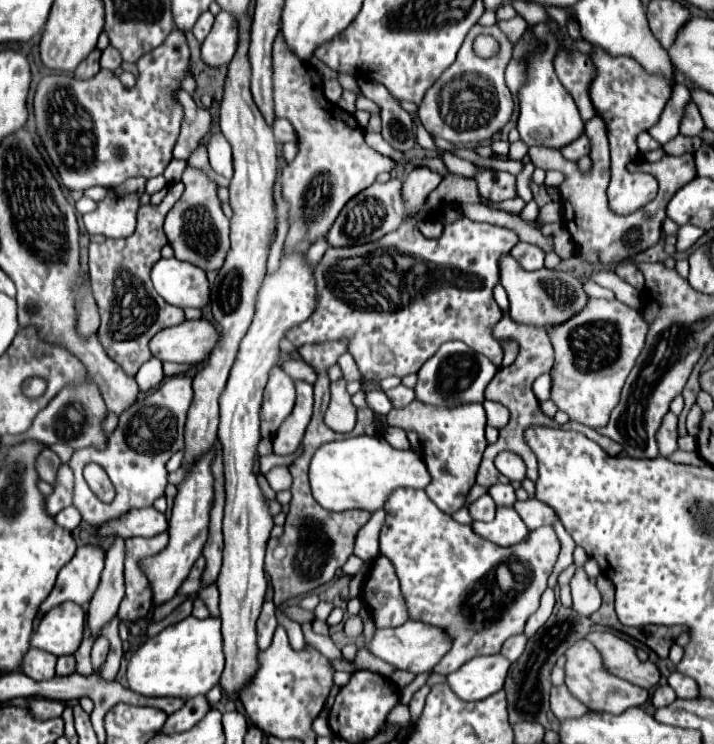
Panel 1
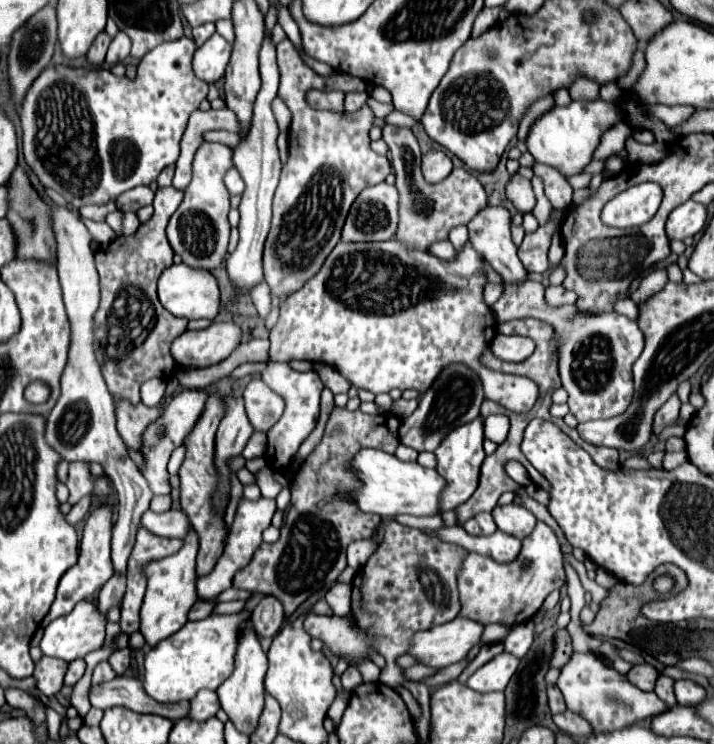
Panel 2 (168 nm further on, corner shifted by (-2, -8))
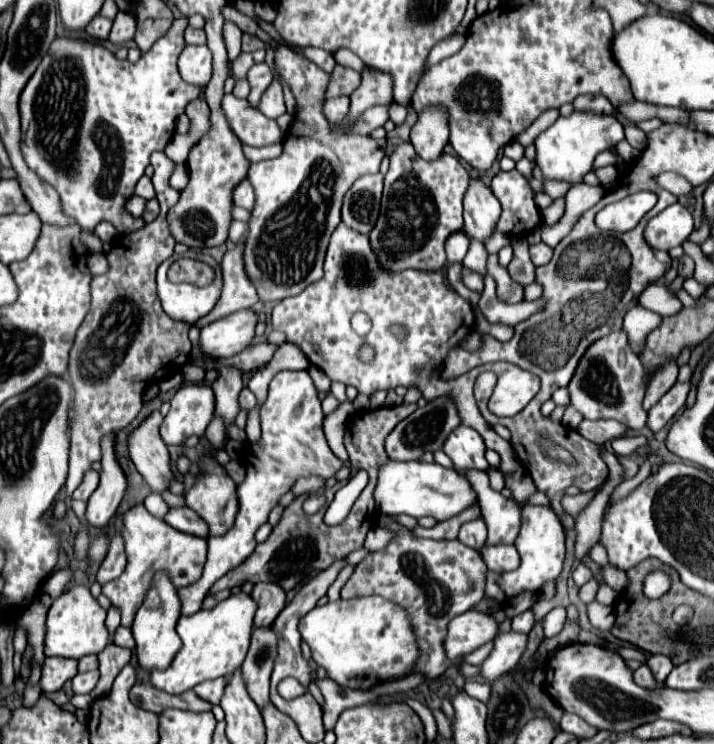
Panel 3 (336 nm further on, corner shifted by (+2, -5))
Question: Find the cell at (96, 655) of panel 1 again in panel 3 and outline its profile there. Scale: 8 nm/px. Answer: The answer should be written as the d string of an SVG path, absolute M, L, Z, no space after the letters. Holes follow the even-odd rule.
M99 670L77 674L71 682L73 682L73 692L75 694L91 694L93 688L97 686L97 682L99 682Z

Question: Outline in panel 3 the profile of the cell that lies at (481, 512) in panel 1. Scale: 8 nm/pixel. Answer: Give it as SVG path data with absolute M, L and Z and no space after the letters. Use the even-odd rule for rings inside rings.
M481 518L465 522L459 530L459 540L475 550L479 550L487 542L487 526Z

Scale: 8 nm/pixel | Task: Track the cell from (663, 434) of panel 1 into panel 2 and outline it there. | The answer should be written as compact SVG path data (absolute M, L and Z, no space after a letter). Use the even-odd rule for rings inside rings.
M677 393L669 399L669 403L665 403L665 407L661 407L657 413L655 413L655 423L653 423L653 433L661 433L667 425L671 425L677 417L679 417L679 407L681 407L681 401L677 397Z

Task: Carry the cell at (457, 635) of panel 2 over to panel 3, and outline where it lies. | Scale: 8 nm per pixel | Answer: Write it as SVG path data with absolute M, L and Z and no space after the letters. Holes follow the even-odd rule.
M469 610L449 622L447 636L443 640L445 654L453 662L473 652L475 648L483 646L485 642L493 640L495 636L497 636L497 622L485 612Z

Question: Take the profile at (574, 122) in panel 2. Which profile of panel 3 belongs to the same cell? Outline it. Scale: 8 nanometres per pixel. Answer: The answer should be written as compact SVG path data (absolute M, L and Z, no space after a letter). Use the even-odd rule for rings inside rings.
M573 110L569 116L559 116L553 126L549 126L547 130L543 130L537 136L535 164L541 168L545 178L567 180L571 184L577 184L577 182L581 182L581 178L587 172L591 172L595 156L607 148L617 146L621 140L625 140L623 124L619 122L619 118L615 114L601 116L601 114L593 114L593 112Z

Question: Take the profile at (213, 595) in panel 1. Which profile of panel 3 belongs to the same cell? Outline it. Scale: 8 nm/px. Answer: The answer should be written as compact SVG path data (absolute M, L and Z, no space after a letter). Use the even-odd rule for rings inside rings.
M215 416L206 428L205 436L216 449L221 448L225 438L225 426L223 420Z

